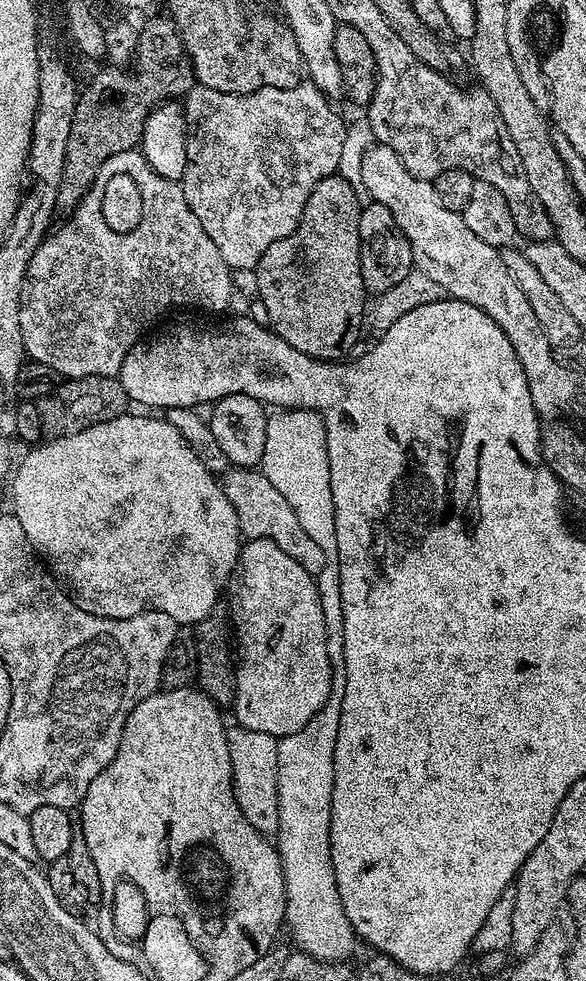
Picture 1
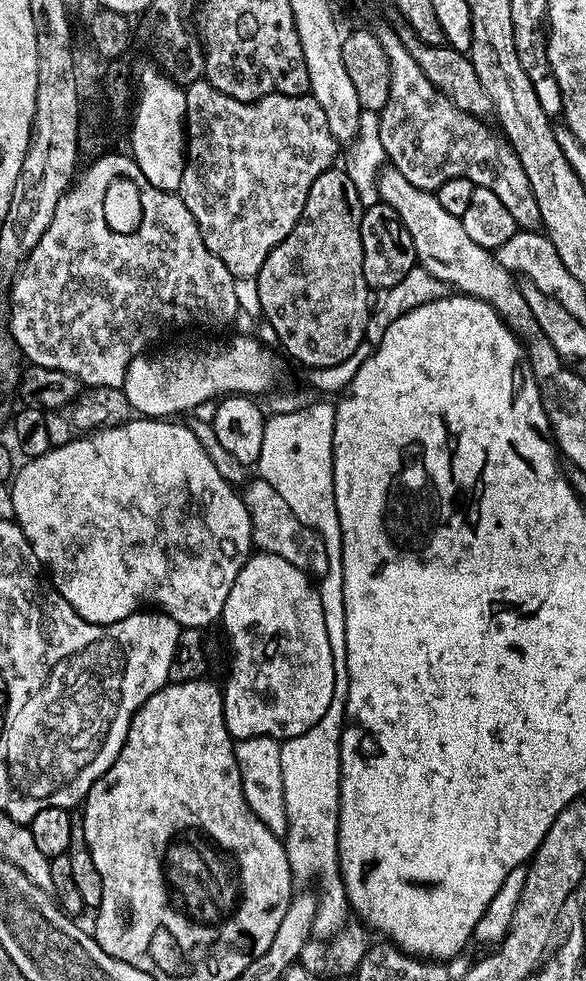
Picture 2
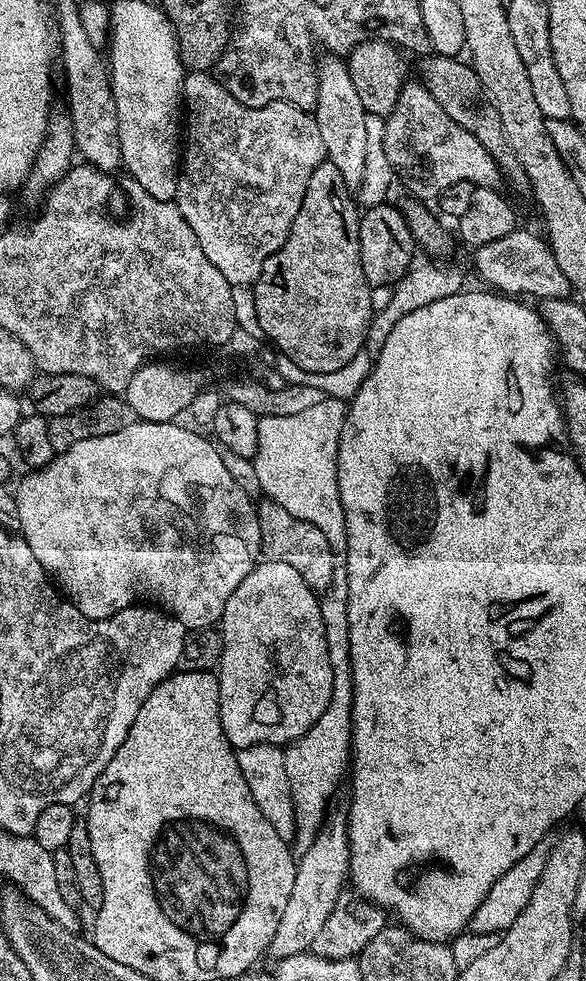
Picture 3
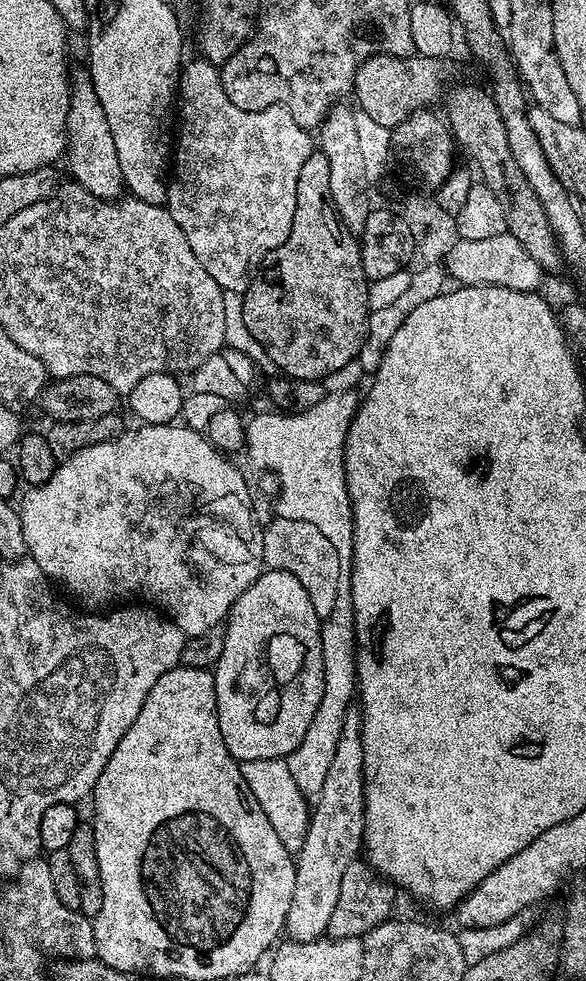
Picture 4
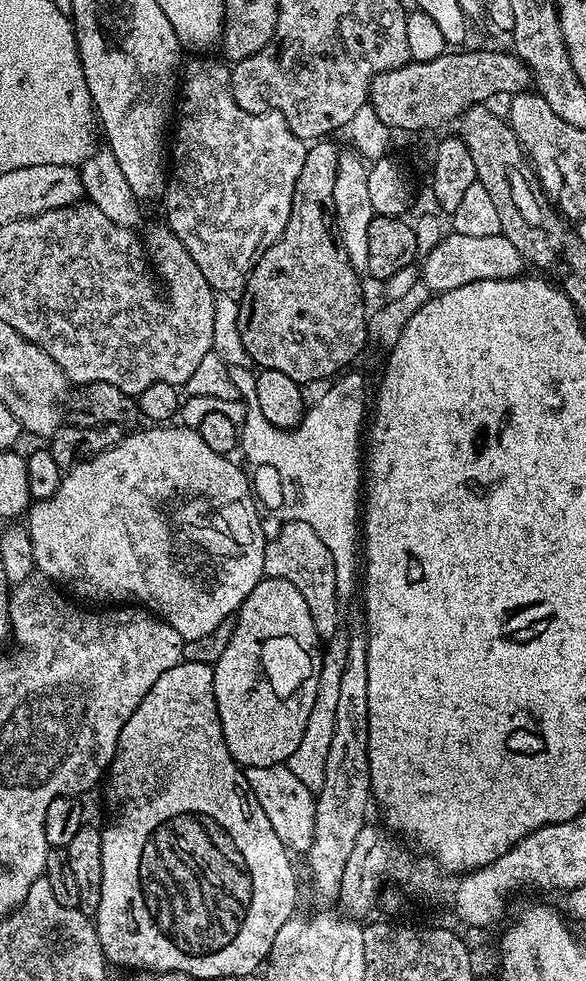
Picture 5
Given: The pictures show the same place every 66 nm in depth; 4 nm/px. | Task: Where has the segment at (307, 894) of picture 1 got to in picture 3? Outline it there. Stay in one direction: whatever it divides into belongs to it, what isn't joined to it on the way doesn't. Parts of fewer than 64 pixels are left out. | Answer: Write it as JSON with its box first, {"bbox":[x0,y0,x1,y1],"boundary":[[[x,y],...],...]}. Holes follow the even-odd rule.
{"bbox":[254,396,352,849],"boundary":[[[326,396],[325,401],[315,403],[298,414],[285,417],[263,417],[258,426],[258,450],[254,460],[258,472],[260,491],[267,499],[272,500],[282,510],[290,510],[294,518],[302,522],[310,522],[322,530],[326,542],[330,542],[330,550],[334,554],[334,578],[330,586],[320,596],[322,622],[326,634],[326,650],[330,654],[330,666],[333,667],[333,694],[325,713],[314,726],[306,730],[301,737],[292,741],[284,748],[286,762],[286,779],[290,782],[290,798],[294,798],[294,818],[296,819],[297,849],[308,848],[318,838],[323,830],[326,817],[329,815],[328,803],[340,784],[340,778],[350,764],[350,749],[352,747],[352,663],[350,662],[350,618],[348,617],[348,575],[346,574],[346,518],[342,510],[342,498],[338,494],[338,442],[342,434],[340,416],[346,418],[347,408],[340,412],[341,400]]]}

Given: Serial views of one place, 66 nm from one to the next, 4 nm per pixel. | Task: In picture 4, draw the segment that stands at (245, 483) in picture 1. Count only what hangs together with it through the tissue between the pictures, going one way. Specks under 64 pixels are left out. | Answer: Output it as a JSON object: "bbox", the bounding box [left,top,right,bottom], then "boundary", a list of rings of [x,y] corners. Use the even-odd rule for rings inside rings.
{"bbox":[263,516,338,618],"boundary":[[[276,516],[269,524],[265,523],[263,529],[265,565],[271,570],[294,574],[294,578],[302,582],[306,594],[310,594],[314,614],[322,618],[328,617],[330,610],[334,610],[334,601],[338,594],[338,554],[334,551],[334,545],[323,536],[318,526],[310,526],[310,522],[298,522],[294,518]]]}

